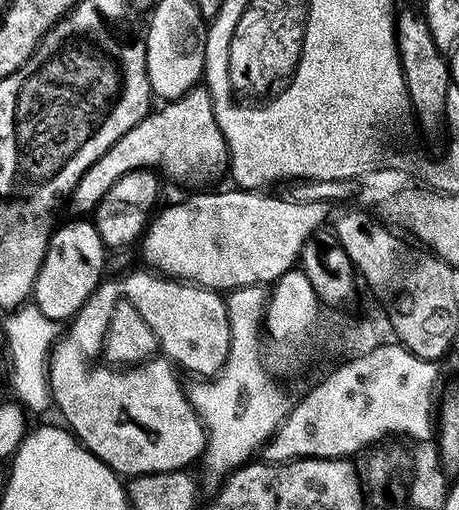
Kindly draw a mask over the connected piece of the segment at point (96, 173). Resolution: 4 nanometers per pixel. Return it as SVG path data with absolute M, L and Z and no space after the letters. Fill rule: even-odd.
M206 86L190 88L184 96L166 101L159 107L163 108L157 109L158 107L156 107L154 110L148 111L143 120L137 122L137 126L133 126L133 130L129 130L124 136L117 138L117 142L113 142L113 146L109 146L109 150L105 150L105 154L101 154L101 158L97 158L97 162L93 162L93 166L89 166L89 170L85 170L85 174L81 174L77 186L69 197L69 205L71 204L72 210L75 211L72 213L94 213L101 198L105 198L105 194L109 194L113 182L117 182L127 172L158 170L164 177L167 175L172 176L175 180L187 180L190 176L211 176L214 172L221 171L222 168L224 171L229 160L227 143L217 126L211 92Z

